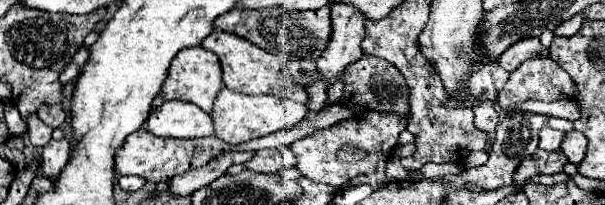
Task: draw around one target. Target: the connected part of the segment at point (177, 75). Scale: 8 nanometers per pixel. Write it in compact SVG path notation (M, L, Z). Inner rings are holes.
M203 46L183 48L173 58L171 68L169 68L169 76L163 84L161 94L153 100L153 108L161 106L165 100L185 100L185 102L193 102L193 104L201 106L205 112L211 112L215 96L221 88L223 88L223 82L221 82L219 58L215 54L211 54L211 50L203 50Z

